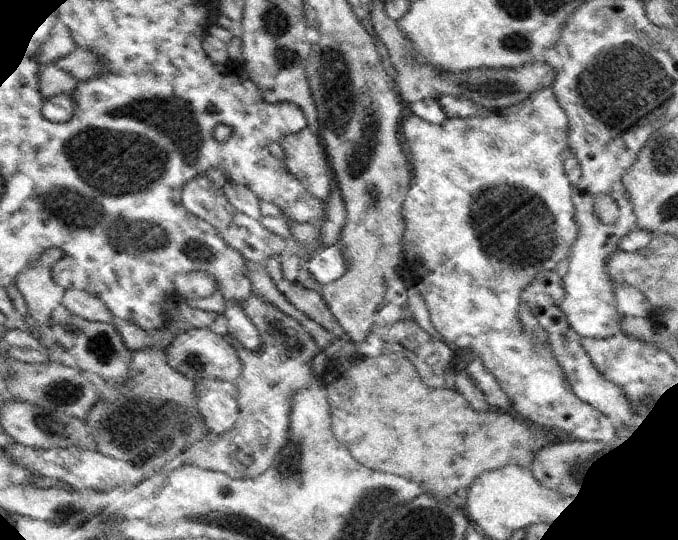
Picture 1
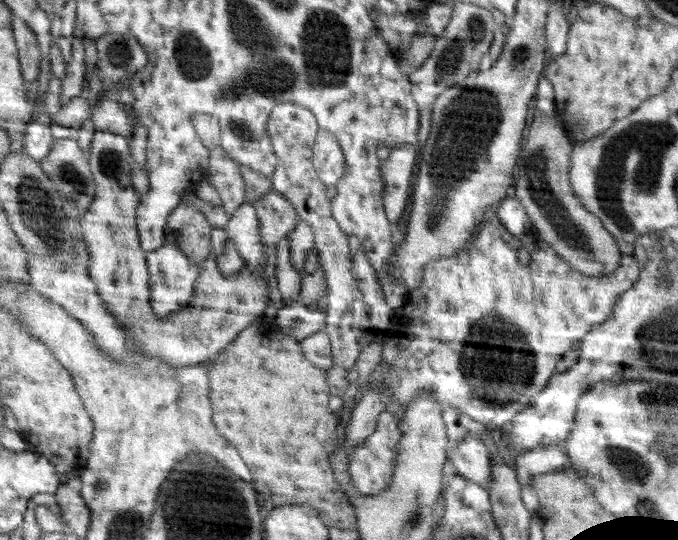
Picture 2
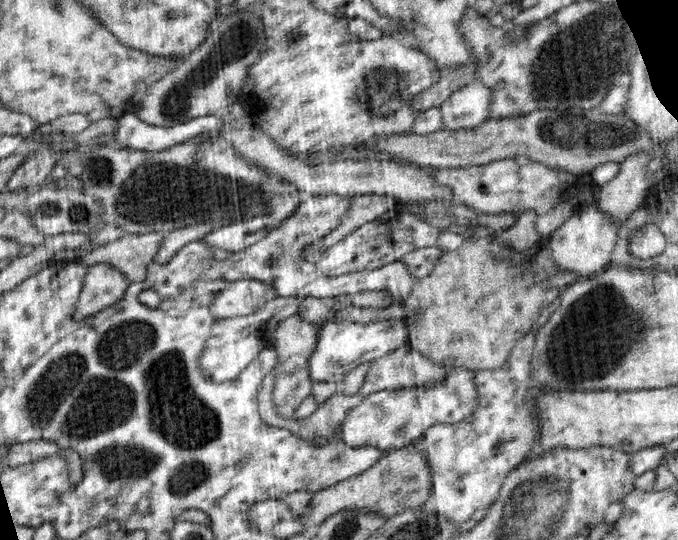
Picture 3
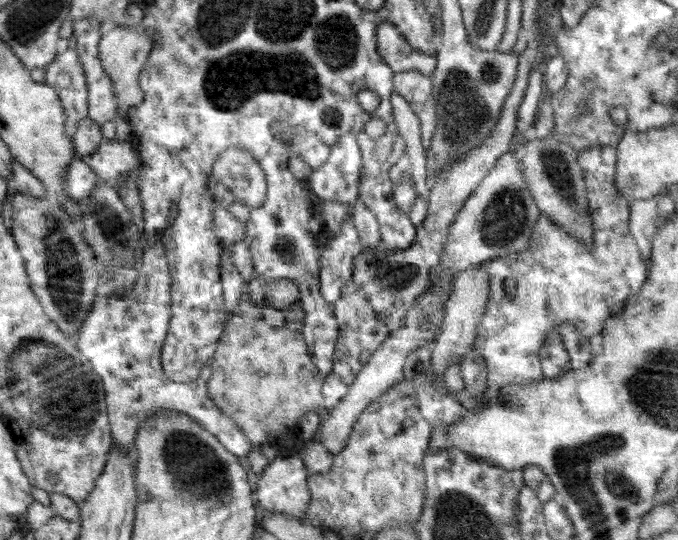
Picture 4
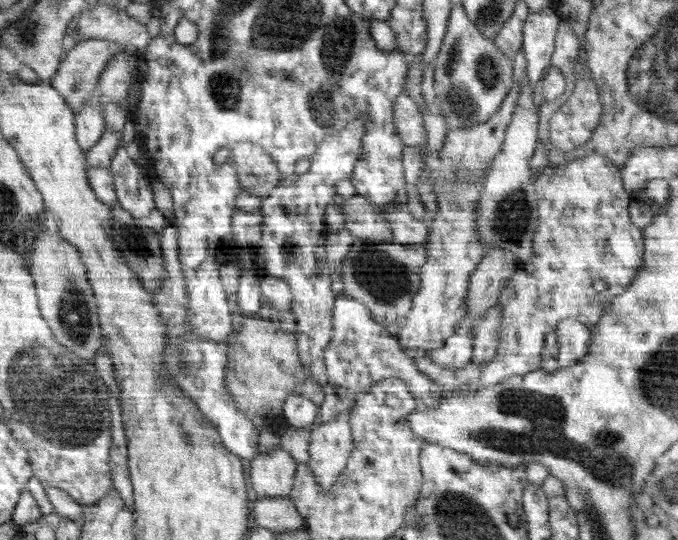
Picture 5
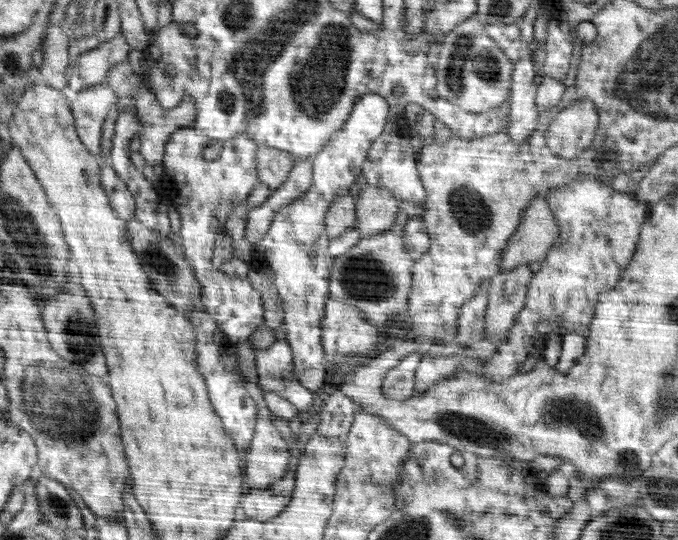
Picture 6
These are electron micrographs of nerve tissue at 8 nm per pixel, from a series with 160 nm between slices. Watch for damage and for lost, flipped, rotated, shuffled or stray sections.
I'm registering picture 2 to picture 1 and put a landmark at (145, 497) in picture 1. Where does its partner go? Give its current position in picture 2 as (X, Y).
(42, 299)

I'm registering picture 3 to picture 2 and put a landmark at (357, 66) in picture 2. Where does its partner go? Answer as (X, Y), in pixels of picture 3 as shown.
(139, 313)

